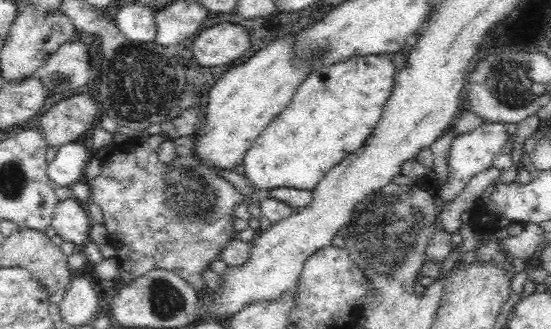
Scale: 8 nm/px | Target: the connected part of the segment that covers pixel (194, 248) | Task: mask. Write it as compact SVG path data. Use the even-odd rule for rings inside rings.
M162 131L157 135L131 138L123 144L114 145L112 150L107 153L102 160L101 173L99 173L99 175L94 179L88 179L86 181L86 184L89 185L90 189L90 202L93 204L96 203L101 207L104 226L107 228L106 243L109 243L109 245L114 247L116 256L120 261L120 280L123 284L129 284L131 281L135 281L135 279L139 279L139 277L147 275L147 273L154 269L166 269L179 274L179 277L182 277L188 284L191 284L191 287L194 287L195 291L199 295L211 293L212 289L207 287L207 283L205 283L205 279L203 279L203 273L205 273L205 271L209 271L209 269L211 269L211 263L220 259L221 251L223 251L225 247L229 247L229 243L231 243L233 239L238 238L238 234L235 233L235 221L233 221L233 219L235 219L235 207L243 203L243 195L239 193L239 191L237 191L229 181L220 177L219 172L216 169L203 159L199 158L198 152L195 149L195 143L197 143L197 134L169 138ZM168 139L170 139L170 141L173 142L173 145L175 145L175 153L177 154L177 157L173 159L173 163L167 163L167 165L165 165L165 163L159 159L159 145Z

